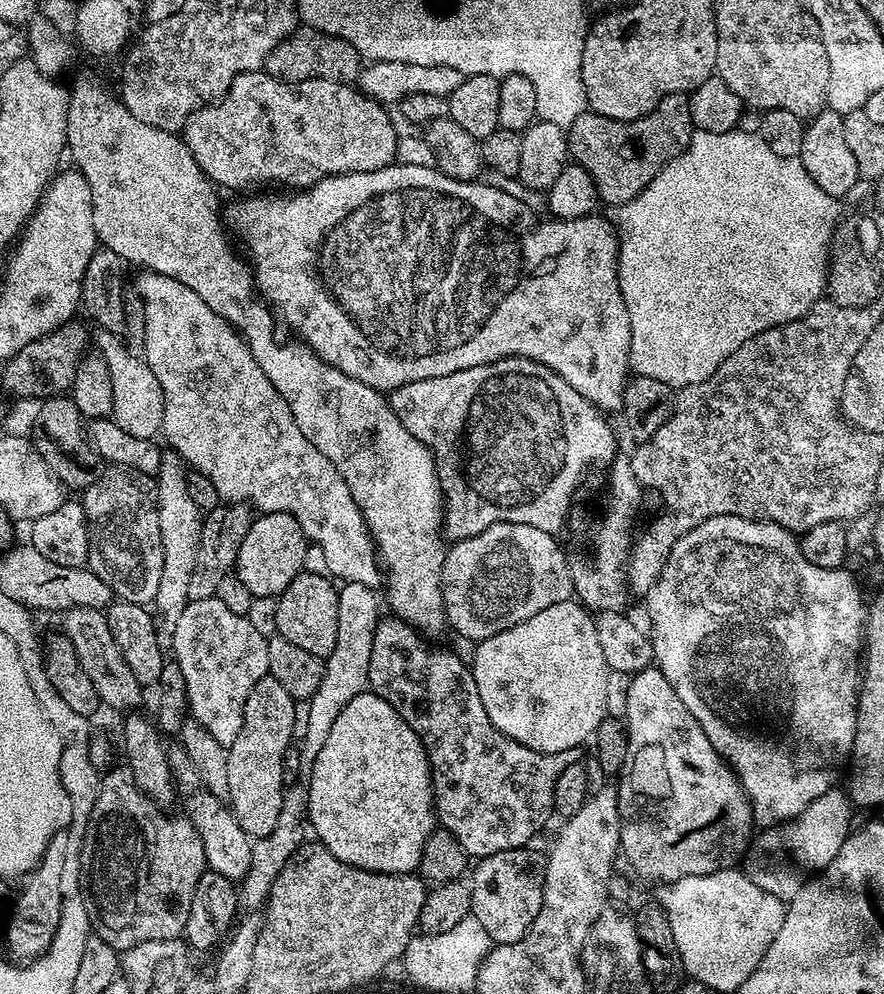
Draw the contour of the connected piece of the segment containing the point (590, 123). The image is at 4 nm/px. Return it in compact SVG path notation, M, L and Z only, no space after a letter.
M668 100L660 109L633 121L608 119L585 110L568 126L569 155L591 174L597 197L603 203L619 206L632 200L674 158L672 148L675 148L676 138L683 140L687 132L694 130L688 110L678 108L679 104Z

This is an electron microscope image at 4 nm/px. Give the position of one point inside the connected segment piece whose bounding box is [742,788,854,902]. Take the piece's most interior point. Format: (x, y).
(783, 858)

